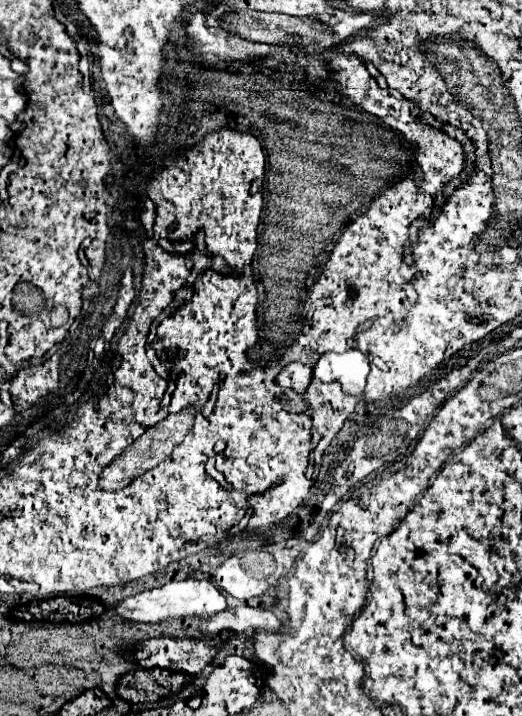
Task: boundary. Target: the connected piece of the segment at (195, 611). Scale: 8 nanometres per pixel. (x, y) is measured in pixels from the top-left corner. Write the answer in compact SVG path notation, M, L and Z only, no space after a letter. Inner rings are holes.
M188 577L184 581L170 581L158 589L136 593L116 607L116 613L140 623L160 623L160 621L172 621L172 619L188 619L188 617L214 617L220 611L228 609L226 597L220 593L220 589L206 581L206 579L194 579Z

